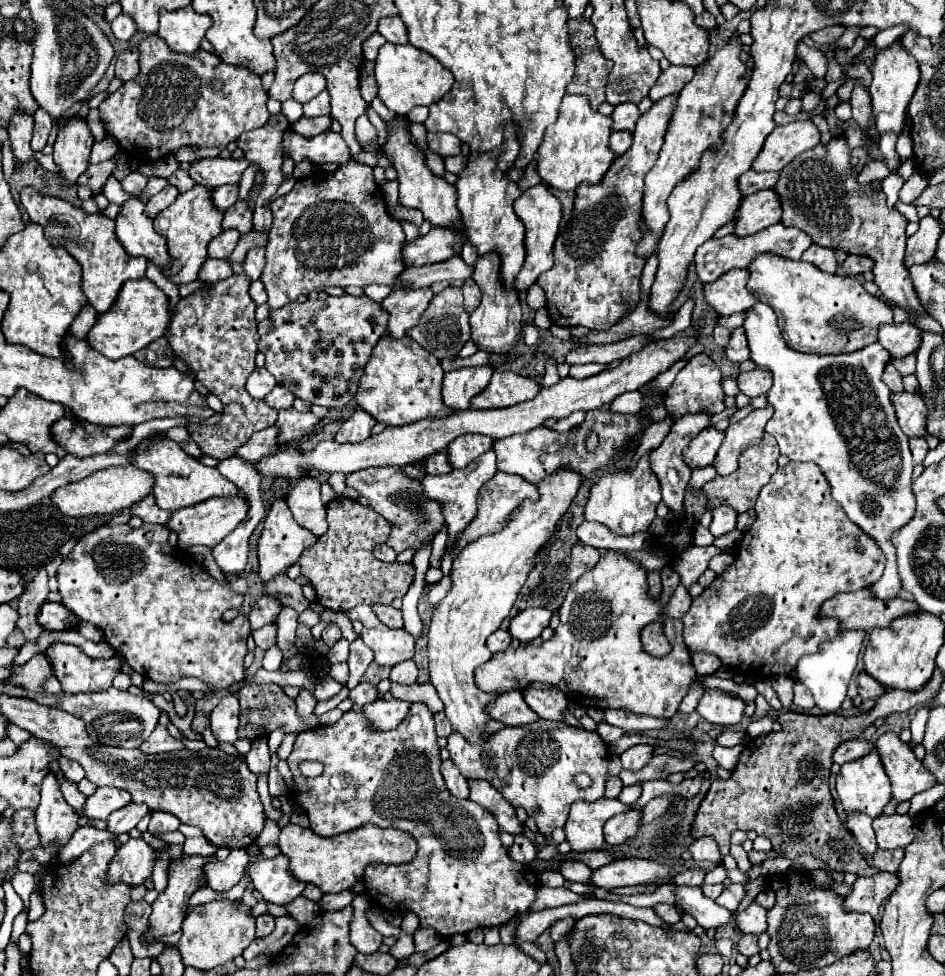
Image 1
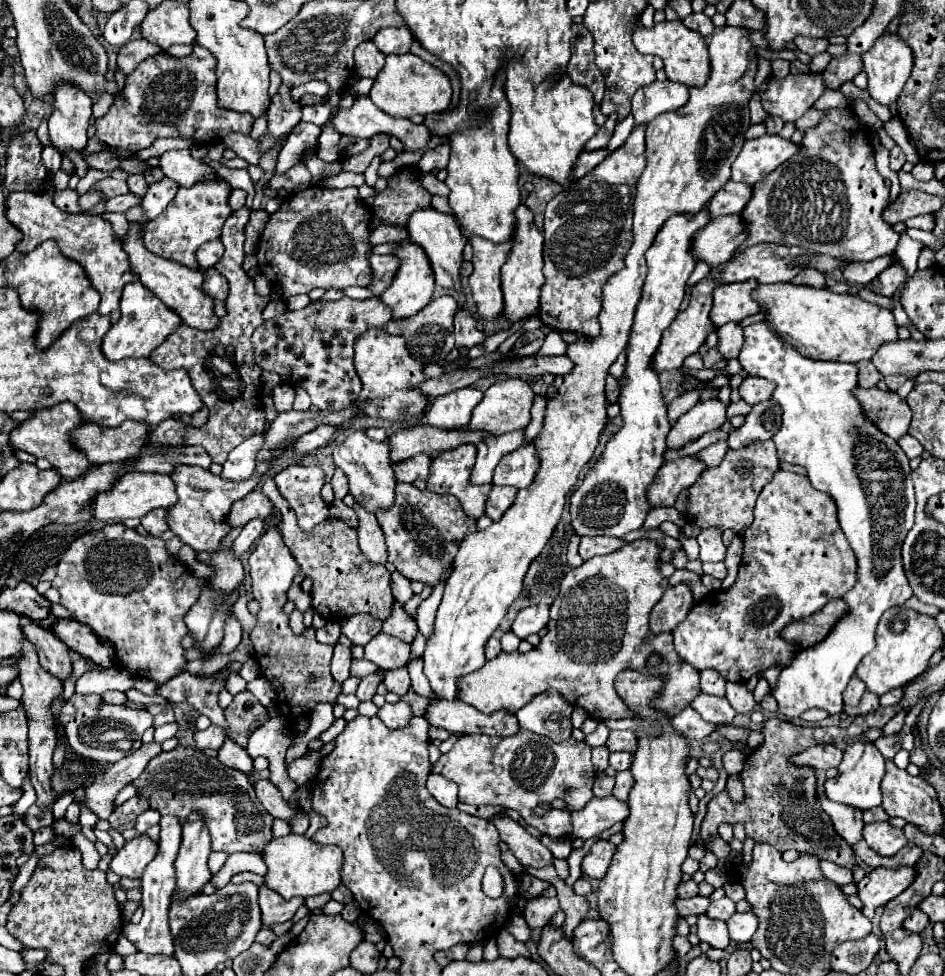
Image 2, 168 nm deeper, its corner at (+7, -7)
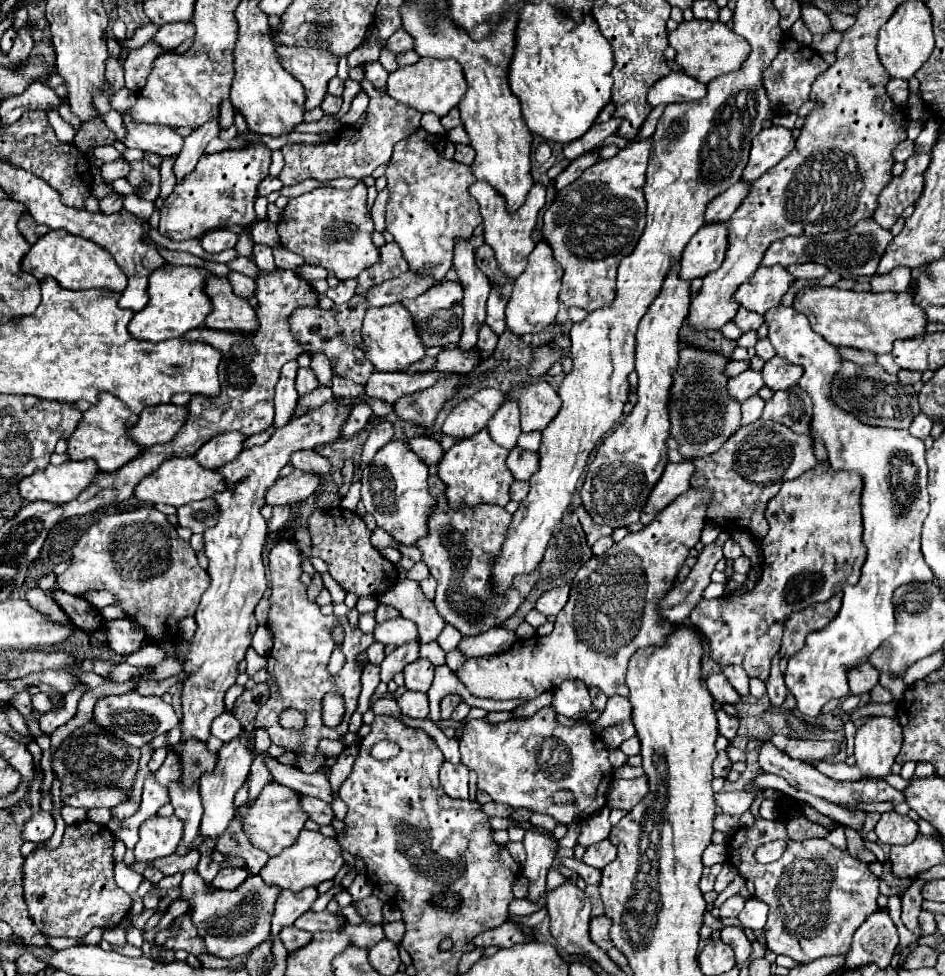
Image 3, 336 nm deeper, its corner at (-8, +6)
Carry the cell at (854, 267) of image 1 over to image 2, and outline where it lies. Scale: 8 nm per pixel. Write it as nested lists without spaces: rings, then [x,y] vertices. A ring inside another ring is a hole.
[[[876,258],[870,262],[854,262],[854,264],[846,264],[842,270],[842,276],[848,284],[854,286],[866,286],[868,282],[872,282],[882,270],[886,270],[888,266],[892,266],[896,262],[896,258]]]

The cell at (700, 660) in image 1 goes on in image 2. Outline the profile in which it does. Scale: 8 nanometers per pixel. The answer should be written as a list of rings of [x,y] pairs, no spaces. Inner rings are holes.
[[[702,670],[700,672],[700,690],[704,694],[724,696],[724,684],[726,684],[726,680],[716,670]]]

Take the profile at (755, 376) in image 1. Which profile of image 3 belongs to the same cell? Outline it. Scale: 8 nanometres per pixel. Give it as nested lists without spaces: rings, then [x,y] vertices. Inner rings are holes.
[[[773,357],[765,363],[761,373],[763,373],[763,381],[769,389],[787,391],[799,383],[803,369],[799,369],[799,365],[791,365],[787,361],[783,361],[781,357]]]

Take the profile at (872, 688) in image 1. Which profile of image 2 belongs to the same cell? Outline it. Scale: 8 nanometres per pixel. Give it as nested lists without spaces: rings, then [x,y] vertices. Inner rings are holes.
[[[852,676],[850,682],[848,682],[848,688],[844,692],[844,704],[850,704],[850,706],[858,706],[860,700],[862,700],[862,694],[866,692],[866,686],[864,682],[860,682],[860,678]]]

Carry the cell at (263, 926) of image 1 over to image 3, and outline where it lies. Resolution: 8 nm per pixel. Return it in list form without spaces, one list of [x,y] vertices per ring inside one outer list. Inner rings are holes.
[[[295,925],[285,927],[285,929],[281,931],[281,939],[283,939],[283,943],[285,943],[285,947],[287,947],[289,953],[293,953],[293,949],[301,949],[303,945],[307,945],[307,943],[311,941],[311,937],[313,937],[311,933],[301,931],[301,929],[297,929]]]

